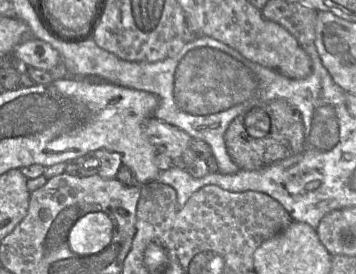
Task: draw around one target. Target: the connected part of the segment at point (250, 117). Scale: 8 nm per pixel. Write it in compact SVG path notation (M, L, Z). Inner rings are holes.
M274 99L246 109L228 126L224 135L227 152L243 170L258 170L302 153L304 126L299 111L284 99Z

